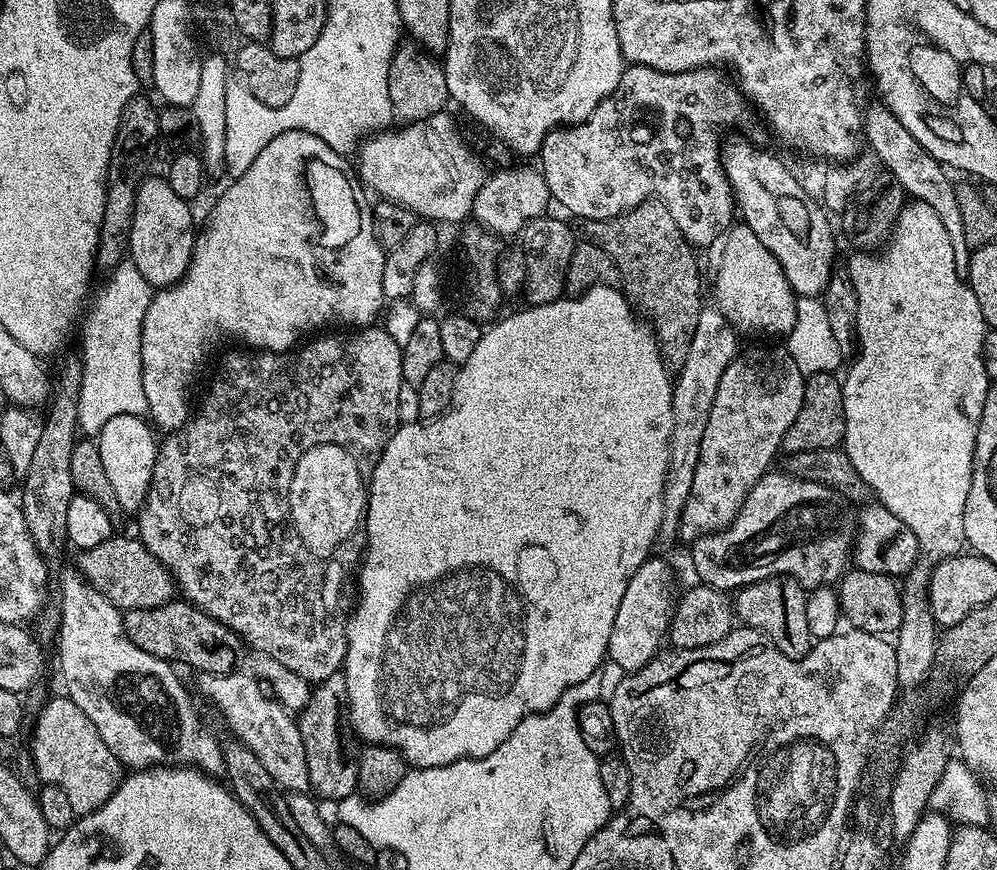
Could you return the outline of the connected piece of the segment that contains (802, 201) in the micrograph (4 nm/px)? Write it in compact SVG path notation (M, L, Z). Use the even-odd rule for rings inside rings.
M734 140L721 147L721 164L731 186L741 221L783 268L797 297L819 297L834 271L836 244L824 206L802 186L778 158L748 142Z

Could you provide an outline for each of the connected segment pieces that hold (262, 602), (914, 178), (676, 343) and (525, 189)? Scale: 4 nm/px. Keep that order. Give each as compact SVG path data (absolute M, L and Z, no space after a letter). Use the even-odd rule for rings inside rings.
M364 326L359 330L352 330L349 336L324 336L328 334L320 334L317 340L312 340L309 344L301 343L299 346L286 351L286 352L266 352L263 350L243 350L244 352L232 352L224 361L220 364L220 377L213 382L208 388L208 397L204 400L204 405L200 408L200 413L193 415L189 419L187 424L183 424L182 427L177 428L175 432L169 432L163 437L162 443L159 445L156 454L156 465L152 471L152 481L148 487L148 496L144 499L144 507L140 509L138 513L138 519L140 519L140 532L138 531L138 538L146 546L146 550L150 550L150 554L154 554L154 558L158 558L158 562L162 562L162 566L168 568L168 573L172 576L176 582L177 589L182 593L183 599L188 603L193 604L196 608L200 608L206 614L210 614L210 618L214 618L218 622L222 622L230 630L234 630L239 636L244 639L245 645L253 653L264 653L269 655L270 658L274 658L277 662L282 662L283 666L286 666L287 670L295 672L302 678L309 682L319 682L330 678L338 671L341 671L344 663L344 655L348 649L348 637L346 635L346 608L340 605L340 591L344 588L344 580L340 577L340 568L336 564L332 564L328 569L324 569L320 562L321 557L316 555L306 545L303 544L302 538L299 537L295 530L295 526L292 524L291 507L288 504L288 495L291 490L291 479L294 478L295 468L298 466L299 459L315 444L332 443L337 444L340 447L344 447L352 456L359 458L361 461L369 460L369 462L375 462L380 459L381 454L384 452L385 446L390 442L390 438L396 429L400 427L401 422L398 418L398 394L400 388L403 386L404 375L402 374L402 346L398 342L394 342L394 338L390 338L390 334L382 326Z
M875 102L863 109L862 136L872 147L872 152L884 163L884 168L889 172L891 179L904 188L911 199L926 202L938 218L942 218L942 226L946 226L946 234L950 234L950 246L954 246L954 266L959 276L968 275L968 257L970 249L966 242L966 234L962 230L962 214L958 210L956 197L956 184L947 176L945 165L939 164L928 151L898 122L898 118L882 102Z
M643 200L638 206L614 218L580 220L578 226L579 235L585 241L598 245L610 254L627 295L638 308L640 303L639 311L650 321L665 364L669 369L679 370L684 365L690 338L694 338L702 301L700 272L696 269L693 245L688 243L682 230L678 230L678 222L670 218L670 210L666 210L661 200Z
M504 168L485 177L472 203L473 219L477 219L483 229L498 236L504 234L513 237L519 235L526 221L547 213L547 206L552 200L549 187L543 173L532 168Z

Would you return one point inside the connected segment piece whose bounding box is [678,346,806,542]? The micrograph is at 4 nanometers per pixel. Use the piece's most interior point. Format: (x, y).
(760, 395)

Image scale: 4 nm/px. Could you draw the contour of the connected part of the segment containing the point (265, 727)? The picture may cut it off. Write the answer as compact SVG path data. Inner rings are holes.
M247 671L201 675L199 680L201 694L224 715L231 735L258 754L258 762L270 770L270 778L274 778L274 782L288 792L308 792L310 774L306 770L306 746L302 746L297 717L269 695L261 681Z

